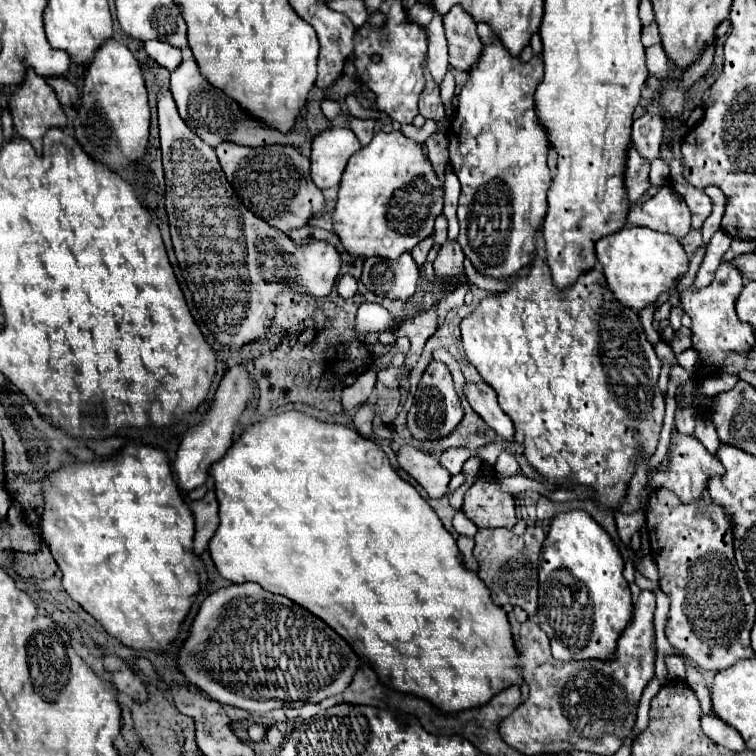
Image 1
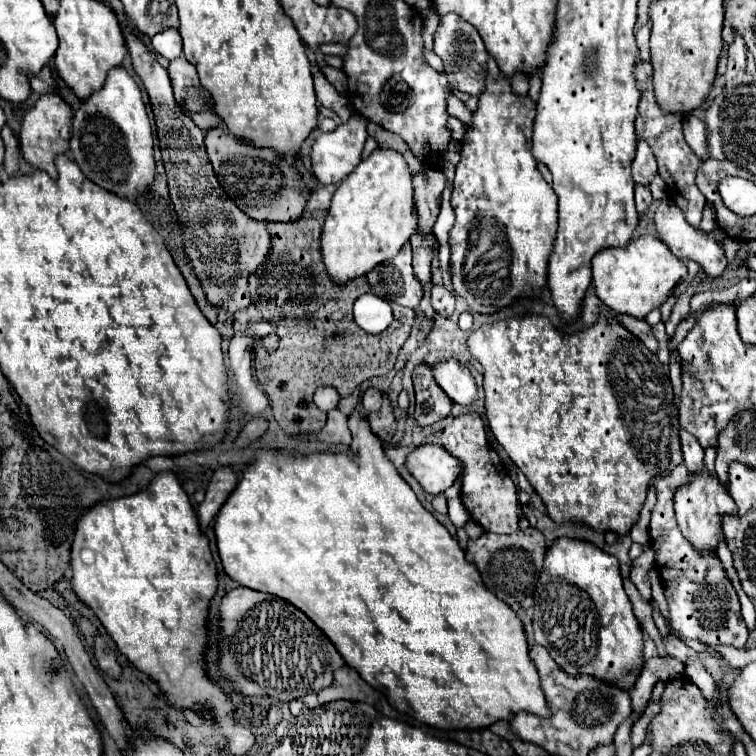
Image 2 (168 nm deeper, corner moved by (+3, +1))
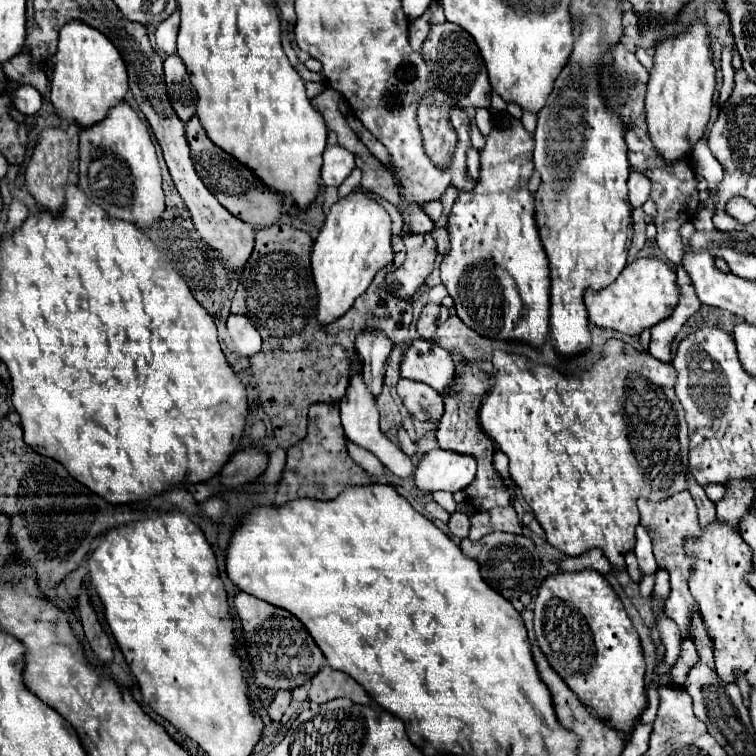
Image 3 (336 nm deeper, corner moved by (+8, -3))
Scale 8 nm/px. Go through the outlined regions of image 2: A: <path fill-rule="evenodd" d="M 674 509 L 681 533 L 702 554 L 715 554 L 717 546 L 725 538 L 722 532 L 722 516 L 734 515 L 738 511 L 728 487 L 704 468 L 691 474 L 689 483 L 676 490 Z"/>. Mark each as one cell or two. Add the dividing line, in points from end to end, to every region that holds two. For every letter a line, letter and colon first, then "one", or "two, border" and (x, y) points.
A: one

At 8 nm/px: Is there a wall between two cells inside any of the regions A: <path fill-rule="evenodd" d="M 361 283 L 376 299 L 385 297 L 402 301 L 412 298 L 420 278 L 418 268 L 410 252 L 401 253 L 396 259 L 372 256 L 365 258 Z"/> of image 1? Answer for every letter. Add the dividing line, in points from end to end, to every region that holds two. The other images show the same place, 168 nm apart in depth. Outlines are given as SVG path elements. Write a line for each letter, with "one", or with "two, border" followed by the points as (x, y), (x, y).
A: one

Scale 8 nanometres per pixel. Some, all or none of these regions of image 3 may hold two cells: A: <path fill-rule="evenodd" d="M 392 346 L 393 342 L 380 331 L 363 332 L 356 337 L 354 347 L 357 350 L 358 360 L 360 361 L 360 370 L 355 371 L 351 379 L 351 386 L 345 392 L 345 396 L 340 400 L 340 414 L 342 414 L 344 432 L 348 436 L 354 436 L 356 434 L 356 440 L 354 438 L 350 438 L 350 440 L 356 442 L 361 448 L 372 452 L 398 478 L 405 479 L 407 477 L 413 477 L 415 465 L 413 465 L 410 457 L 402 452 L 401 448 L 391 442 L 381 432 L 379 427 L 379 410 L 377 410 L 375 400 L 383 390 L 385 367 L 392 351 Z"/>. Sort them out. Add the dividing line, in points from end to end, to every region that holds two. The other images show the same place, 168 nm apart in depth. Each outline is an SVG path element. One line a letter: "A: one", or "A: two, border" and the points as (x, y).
A: two, border (360, 370), (360, 378), (364, 386), (375, 398)

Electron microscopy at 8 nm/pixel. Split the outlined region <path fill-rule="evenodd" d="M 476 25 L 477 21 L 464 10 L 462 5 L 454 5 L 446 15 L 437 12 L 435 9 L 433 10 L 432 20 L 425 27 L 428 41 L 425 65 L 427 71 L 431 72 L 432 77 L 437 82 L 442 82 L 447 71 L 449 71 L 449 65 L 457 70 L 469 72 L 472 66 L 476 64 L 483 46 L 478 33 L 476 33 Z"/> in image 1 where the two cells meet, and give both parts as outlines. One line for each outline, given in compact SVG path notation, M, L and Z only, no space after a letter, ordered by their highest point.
M454 5L444 15L449 65L452 68L469 72L480 57L483 43L476 33L476 25L477 21L462 5Z
M433 10L432 20L425 27L427 33L428 49L425 65L427 71L437 82L442 82L447 71L449 71L449 52L444 31L443 13Z

